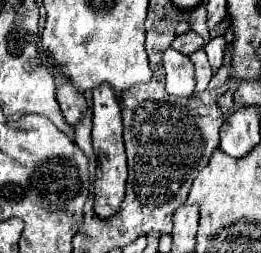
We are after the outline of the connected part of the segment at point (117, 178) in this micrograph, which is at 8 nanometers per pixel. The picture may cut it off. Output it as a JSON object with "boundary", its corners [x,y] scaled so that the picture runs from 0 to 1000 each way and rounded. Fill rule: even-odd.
{"boundary":[[[387,336],[356,360],[356,597],[372,621],[372,692],[364,692],[364,850],[410,866],[425,858],[479,771],[487,723],[487,621],[471,581],[471,486],[464,486],[464,423],[418,336]]]}

